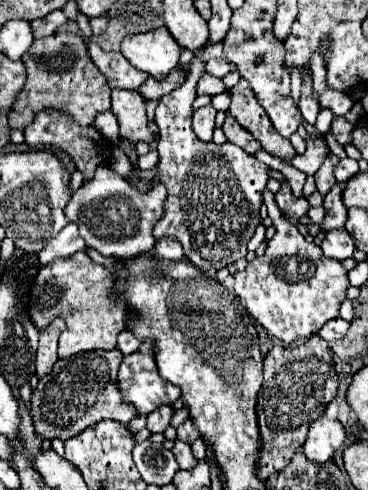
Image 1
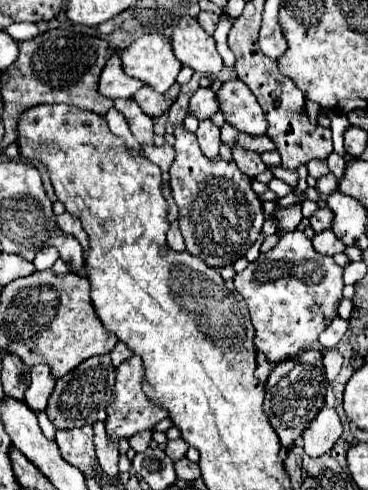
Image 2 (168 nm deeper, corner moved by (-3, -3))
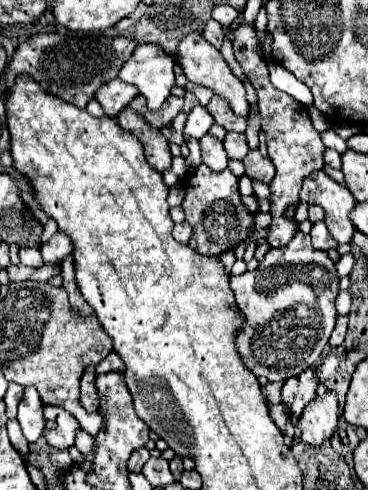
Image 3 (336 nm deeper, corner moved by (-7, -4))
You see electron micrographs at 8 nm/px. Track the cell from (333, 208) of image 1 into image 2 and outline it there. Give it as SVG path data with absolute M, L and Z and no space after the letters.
M320 207L314 215L312 215L312 229L316 231L316 233L320 233L320 231L324 231L324 229L330 229L330 225L332 225L332 213L328 213L328 209L326 207Z

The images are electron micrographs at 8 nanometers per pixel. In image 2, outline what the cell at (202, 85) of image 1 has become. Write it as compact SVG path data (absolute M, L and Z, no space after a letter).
M198 89L192 99L190 99L190 107L188 113L194 115L198 121L210 119L216 113L216 93L210 89Z

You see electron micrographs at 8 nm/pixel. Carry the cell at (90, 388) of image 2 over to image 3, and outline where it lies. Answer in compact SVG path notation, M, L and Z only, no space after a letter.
M90 366L88 370L84 370L84 374L82 374L82 380L80 380L80 404L88 412L100 412L94 366Z

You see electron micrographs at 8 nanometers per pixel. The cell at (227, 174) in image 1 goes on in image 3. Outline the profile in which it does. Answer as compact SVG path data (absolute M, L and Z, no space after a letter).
M200 164L192 174L184 178L186 194L182 200L182 210L186 212L186 222L192 226L192 248L198 254L220 258L222 252L234 250L240 242L248 240L254 234L254 214L242 204L238 192L238 178L230 168L222 172L208 170Z

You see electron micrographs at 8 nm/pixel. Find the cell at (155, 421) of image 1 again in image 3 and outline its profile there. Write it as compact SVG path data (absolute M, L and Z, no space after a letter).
M148 448L134 450L134 452L132 452L132 456L130 456L130 462L128 462L128 468L130 468L132 472L140 472L140 470L142 470L142 466L146 464L146 460L148 460L148 458L150 458Z

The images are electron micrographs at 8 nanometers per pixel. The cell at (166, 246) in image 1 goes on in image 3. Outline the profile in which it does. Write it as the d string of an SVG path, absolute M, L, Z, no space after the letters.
M188 222L174 224L174 232L172 232L172 236L174 236L180 244L188 244L190 234L192 234L192 228L190 228L190 224L188 224Z

